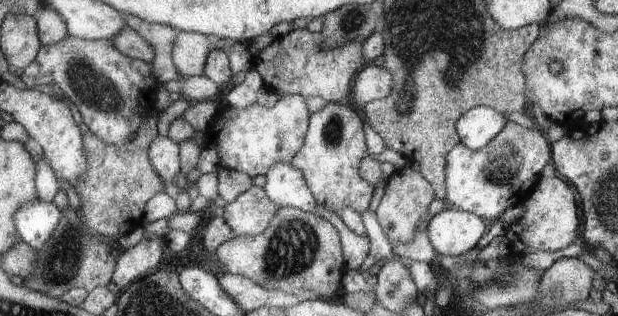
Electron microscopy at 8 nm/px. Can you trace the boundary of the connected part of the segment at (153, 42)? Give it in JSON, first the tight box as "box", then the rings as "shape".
{"box":[124,16,182,84],"shape":[[[124,16],[124,22],[130,30],[138,32],[138,36],[142,36],[142,40],[146,40],[152,48],[154,48],[154,60],[150,64],[150,72],[154,74],[154,78],[158,80],[158,84],[166,84],[166,82],[176,82],[182,80],[180,74],[176,72],[174,64],[172,64],[172,46],[174,46],[174,38],[176,38],[176,30],[172,30],[170,26],[160,26],[160,24],[148,24],[144,20],[138,20],[134,16]]]}

